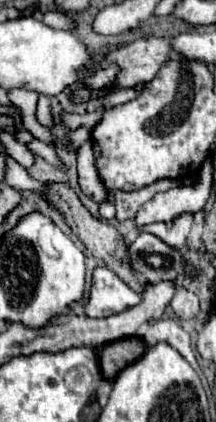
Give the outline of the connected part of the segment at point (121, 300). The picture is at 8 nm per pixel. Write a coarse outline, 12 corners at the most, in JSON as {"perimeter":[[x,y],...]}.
{"perimeter":[[107,267],[93,271],[87,303],[73,313],[109,317],[141,301]]}

